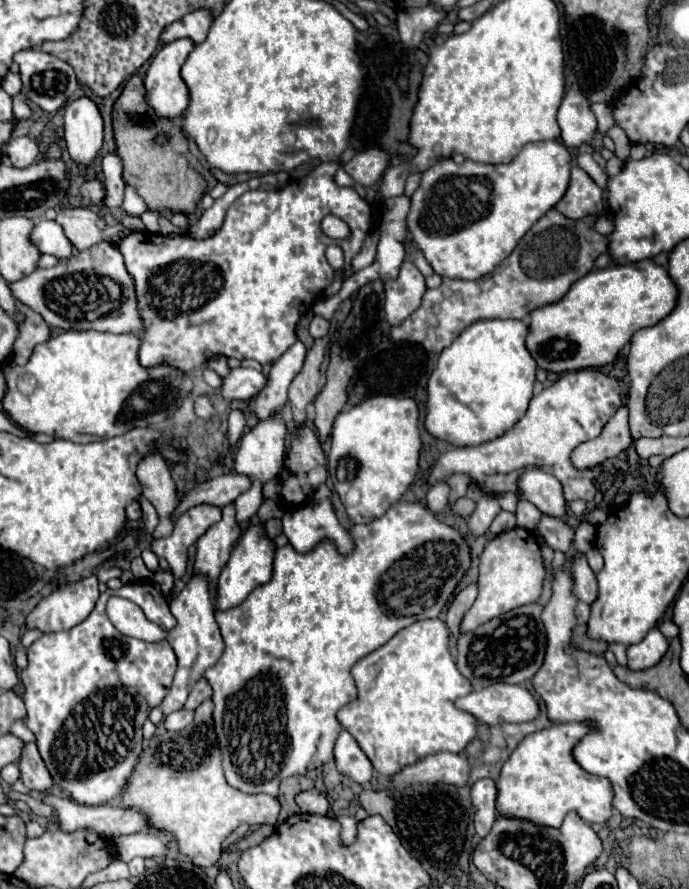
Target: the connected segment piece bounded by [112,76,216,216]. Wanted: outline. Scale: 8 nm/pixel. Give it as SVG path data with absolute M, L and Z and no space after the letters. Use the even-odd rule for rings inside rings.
M132 76L112 108L112 128L116 140L116 154L122 160L122 178L132 186L146 206L154 212L184 212L188 216L196 214L198 200L214 184L214 176L204 168L198 158L190 152L188 140L180 126L172 120L162 120L154 116L154 110L144 100L144 82L140 76ZM166 136L164 144L156 140Z

